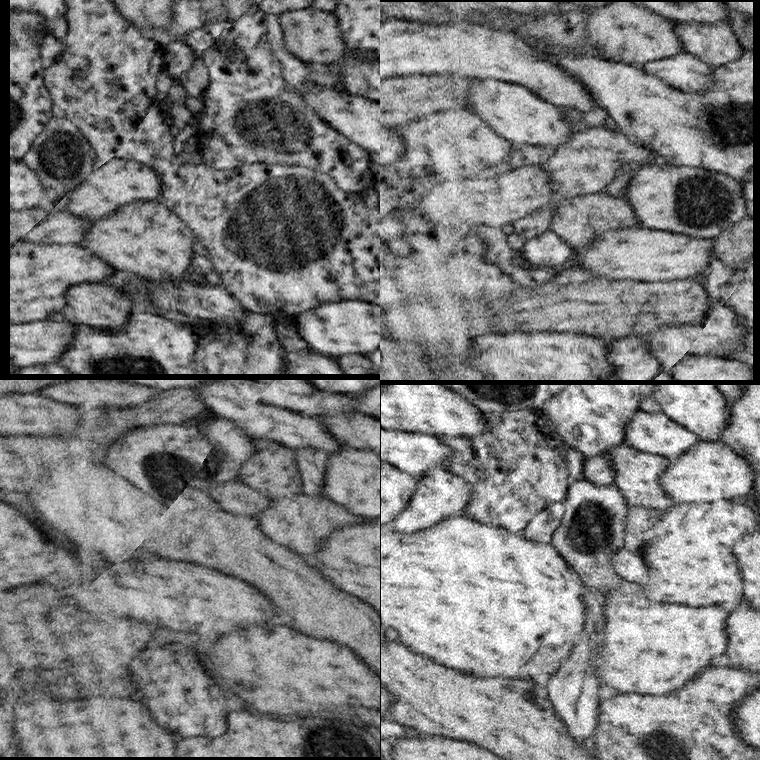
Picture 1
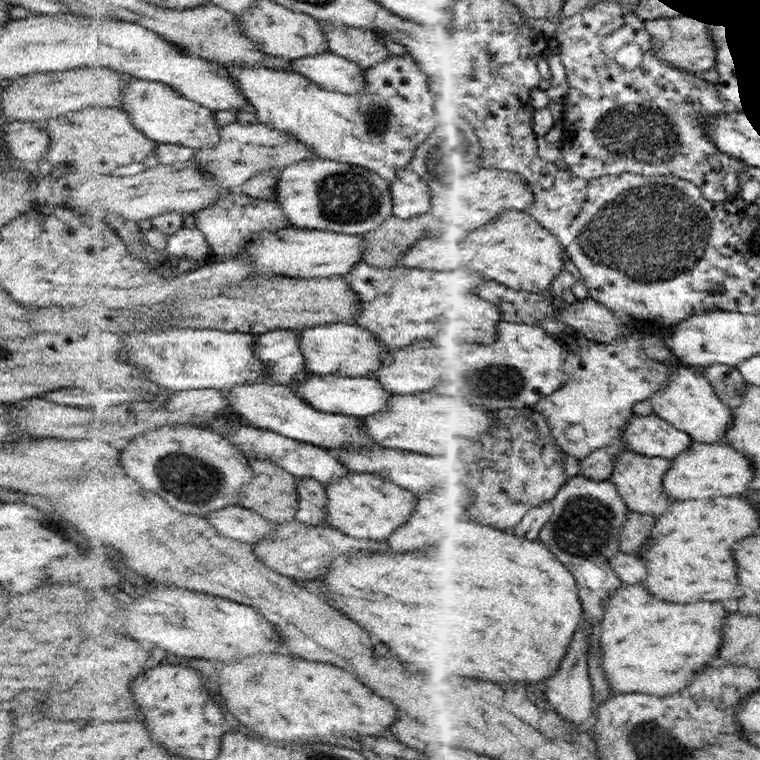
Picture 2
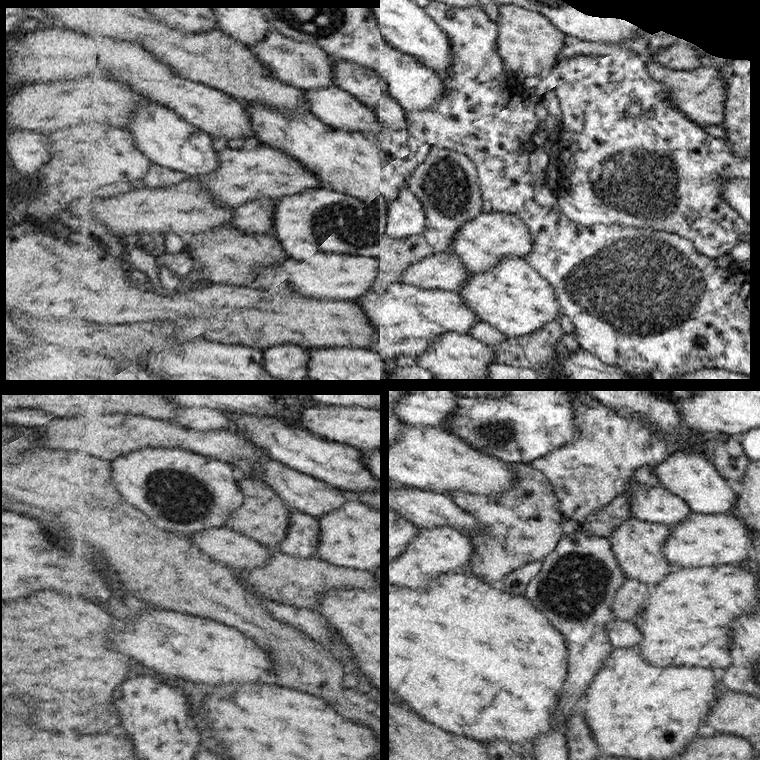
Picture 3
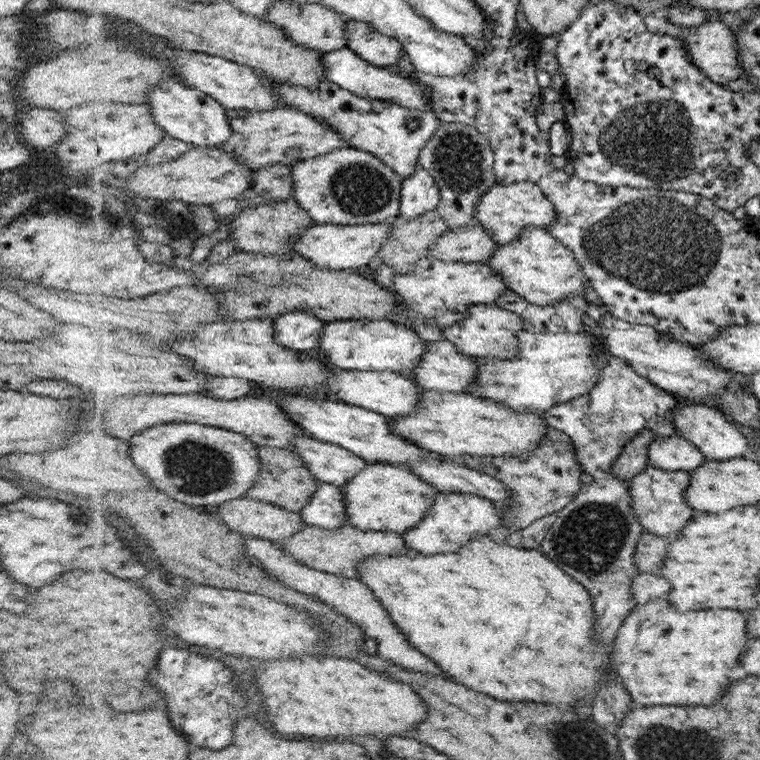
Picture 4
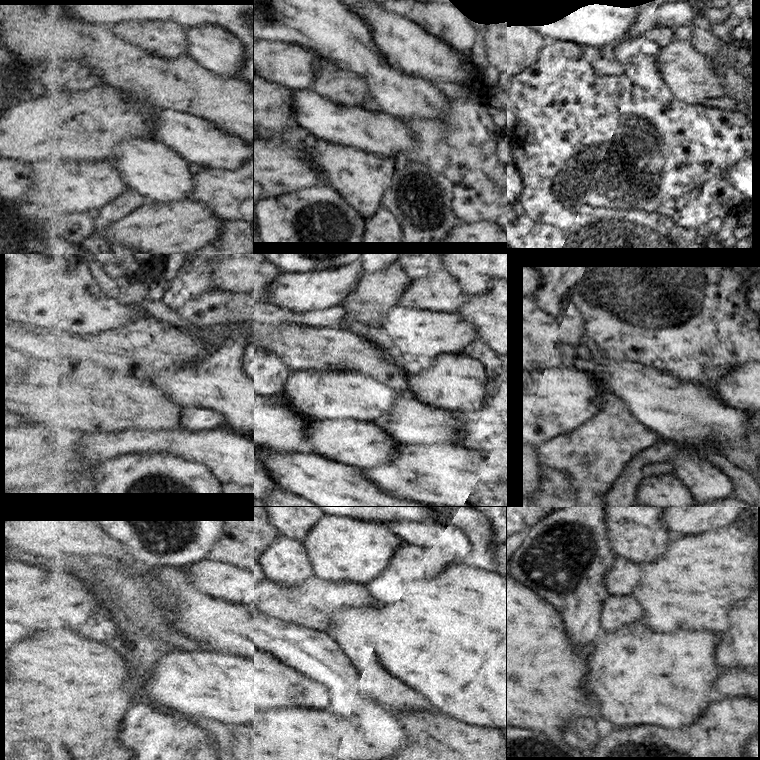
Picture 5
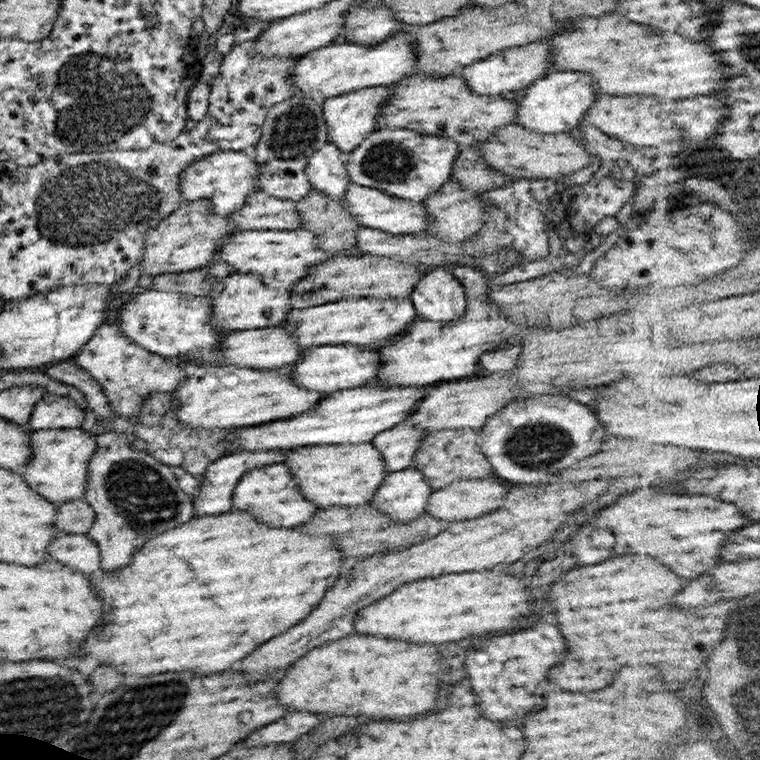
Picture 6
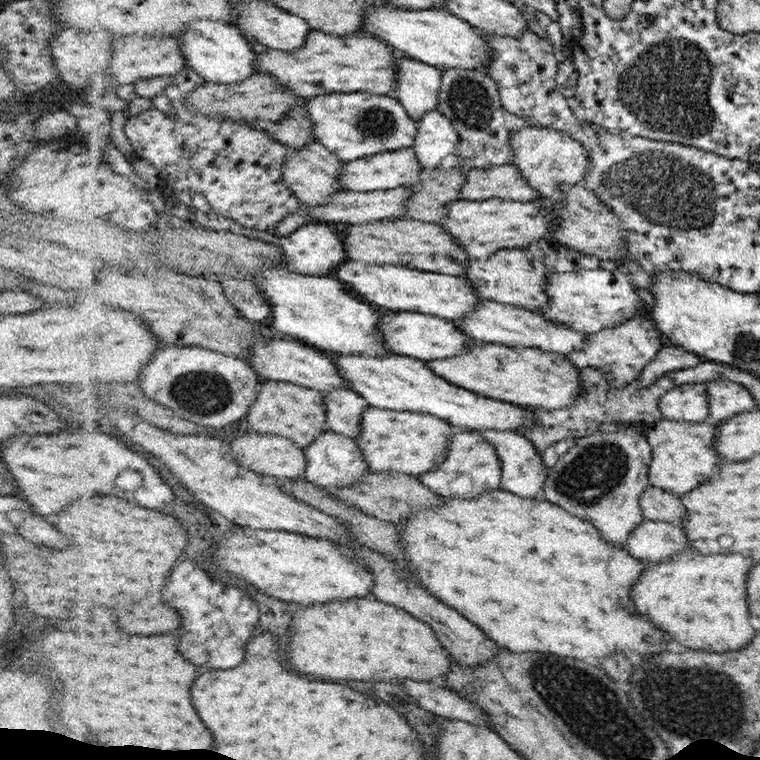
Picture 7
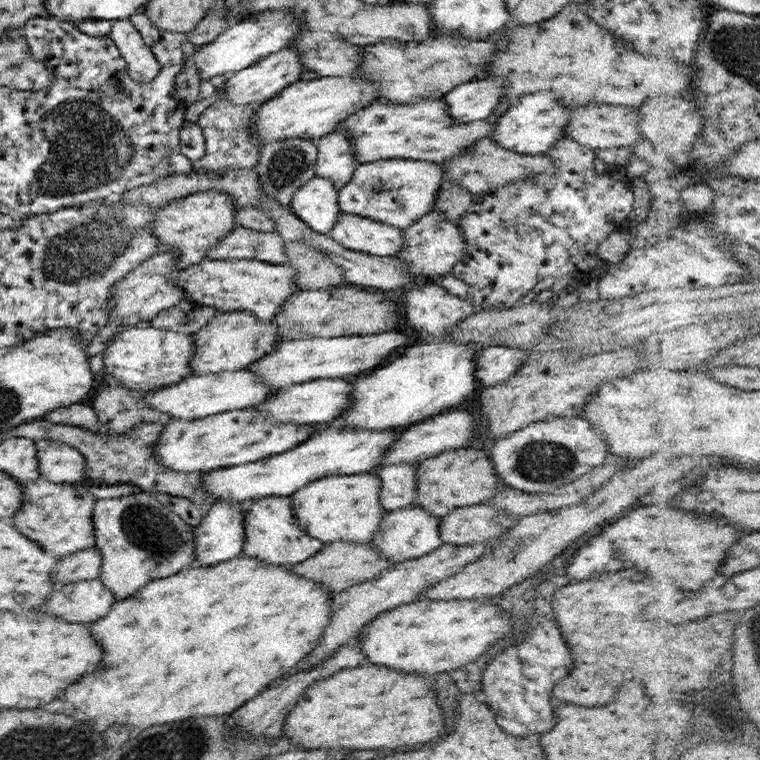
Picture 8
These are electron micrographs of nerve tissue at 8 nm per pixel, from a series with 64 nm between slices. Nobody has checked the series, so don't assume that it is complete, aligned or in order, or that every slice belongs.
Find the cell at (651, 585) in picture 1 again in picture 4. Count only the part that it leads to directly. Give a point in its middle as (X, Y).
(718, 566)

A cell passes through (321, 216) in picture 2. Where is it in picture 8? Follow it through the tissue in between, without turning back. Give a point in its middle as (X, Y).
(394, 192)

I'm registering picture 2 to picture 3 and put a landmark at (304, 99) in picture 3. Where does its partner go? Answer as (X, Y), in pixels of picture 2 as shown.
(307, 69)

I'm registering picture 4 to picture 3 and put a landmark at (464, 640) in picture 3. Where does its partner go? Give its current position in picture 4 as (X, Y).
(481, 598)

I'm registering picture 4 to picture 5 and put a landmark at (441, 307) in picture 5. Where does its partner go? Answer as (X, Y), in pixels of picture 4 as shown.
(485, 259)

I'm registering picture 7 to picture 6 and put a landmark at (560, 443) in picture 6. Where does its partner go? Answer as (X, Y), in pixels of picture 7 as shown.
(175, 389)

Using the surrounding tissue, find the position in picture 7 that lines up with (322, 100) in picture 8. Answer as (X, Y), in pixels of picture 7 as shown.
(438, 36)

